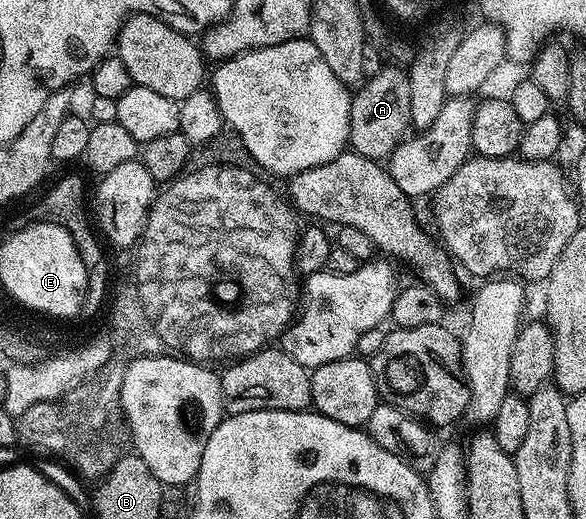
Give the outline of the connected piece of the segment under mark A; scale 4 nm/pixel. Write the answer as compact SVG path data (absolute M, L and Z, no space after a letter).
M397 65L382 66L379 73L368 76L352 92L349 104L348 146L351 151L376 161L388 160L394 148L411 131L411 85L408 74Z

